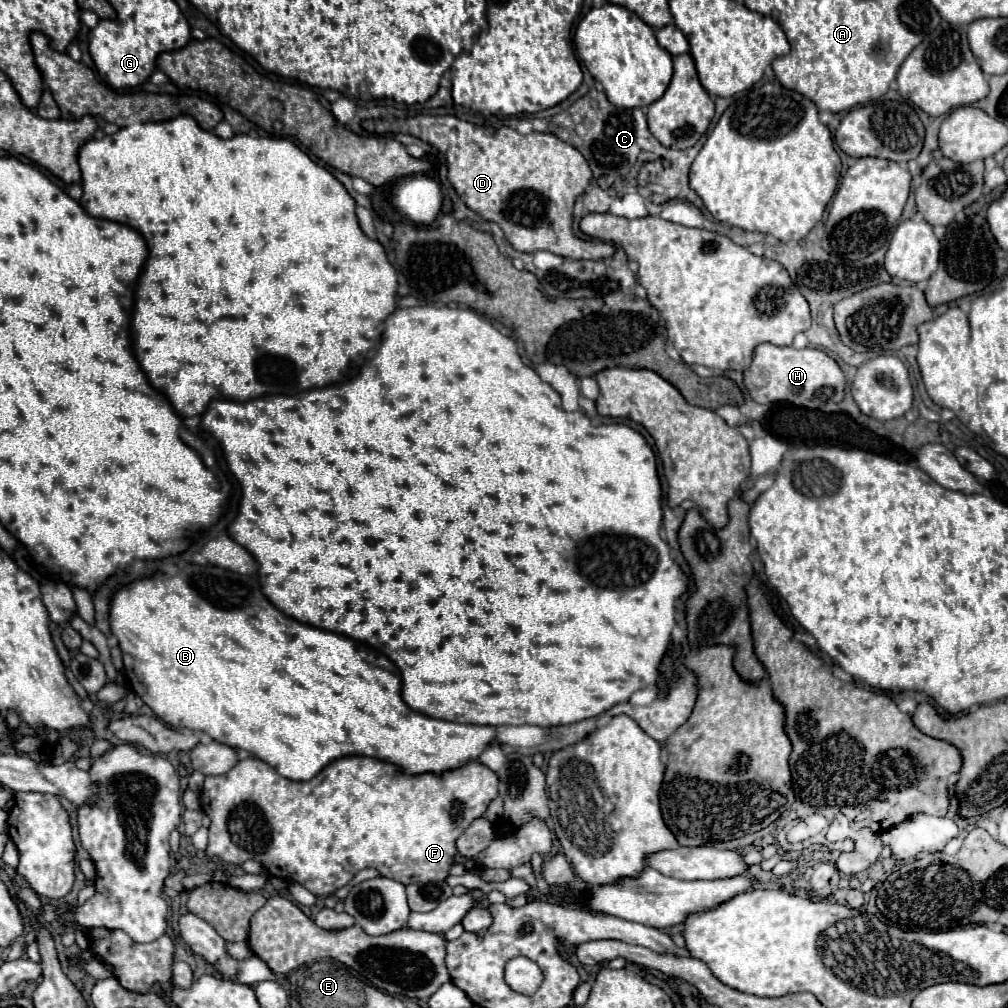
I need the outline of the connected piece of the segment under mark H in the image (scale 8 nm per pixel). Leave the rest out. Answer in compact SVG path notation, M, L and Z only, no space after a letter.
M760 344L750 368L744 372L744 384L752 398L760 404L786 400L796 406L816 410L826 402L840 402L844 398L846 378L838 362L818 348L796 350L792 346L780 348L774 344Z

